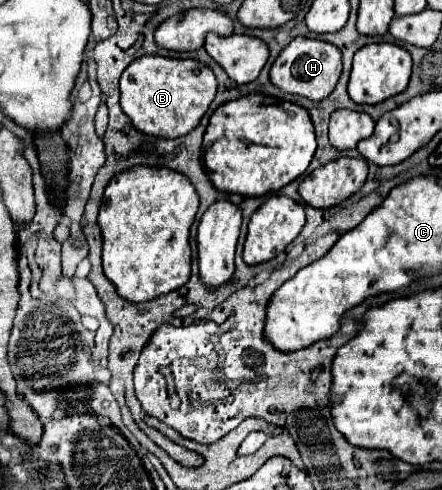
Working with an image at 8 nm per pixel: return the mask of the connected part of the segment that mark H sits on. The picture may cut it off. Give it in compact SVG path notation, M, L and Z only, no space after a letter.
M295 38L289 46L281 50L281 54L277 56L277 60L273 62L269 70L269 78L273 86L295 96L305 96L313 102L325 100L335 90L339 76L341 76L339 48L329 42L319 42L319 40L309 40L309 38Z

